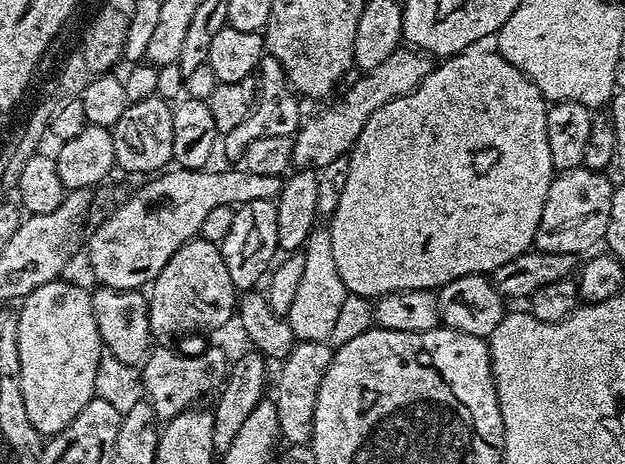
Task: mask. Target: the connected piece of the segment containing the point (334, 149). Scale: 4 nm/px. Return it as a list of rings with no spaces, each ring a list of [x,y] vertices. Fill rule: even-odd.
[[[399,49],[381,65],[359,74],[359,79],[343,93],[339,103],[332,104],[323,115],[314,115],[311,119],[309,116],[298,128],[297,135],[293,136],[293,166],[298,169],[321,169],[339,162],[353,148],[364,125],[368,125],[368,117],[372,117],[376,109],[388,105],[388,101],[415,91],[427,82],[431,70],[431,56],[417,49]]]

